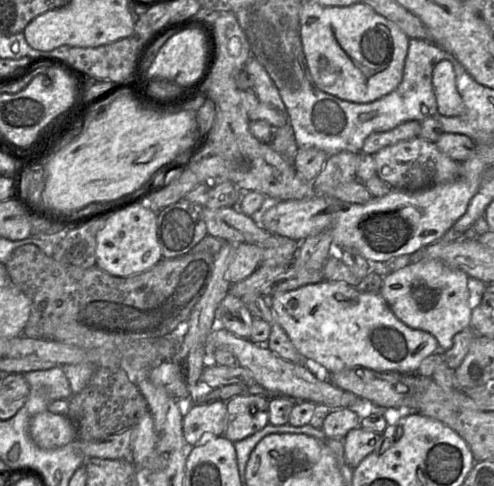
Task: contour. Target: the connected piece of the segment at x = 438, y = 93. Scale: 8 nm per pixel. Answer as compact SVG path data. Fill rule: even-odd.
M441 61L432 72L432 86L437 101L437 113L447 117L458 116L464 111L464 104L455 84L452 64Z

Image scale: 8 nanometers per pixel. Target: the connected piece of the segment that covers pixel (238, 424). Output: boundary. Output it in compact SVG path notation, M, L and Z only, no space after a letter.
M262 394L239 395L226 402L224 436L235 443L261 431L269 424L269 398Z

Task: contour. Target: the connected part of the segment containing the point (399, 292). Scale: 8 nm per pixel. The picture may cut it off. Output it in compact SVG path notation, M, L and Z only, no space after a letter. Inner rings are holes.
M438 260L421 261L387 273L382 278L379 293L393 314L412 329L423 330L433 335L438 342L438 350L446 351L453 344L453 337L468 328L472 307L470 306L469 276L462 270L451 268Z

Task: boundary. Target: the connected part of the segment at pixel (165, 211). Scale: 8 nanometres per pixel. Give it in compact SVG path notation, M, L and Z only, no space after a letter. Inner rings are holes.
M185 199L157 210L157 237L163 258L188 253L208 234L204 210Z

